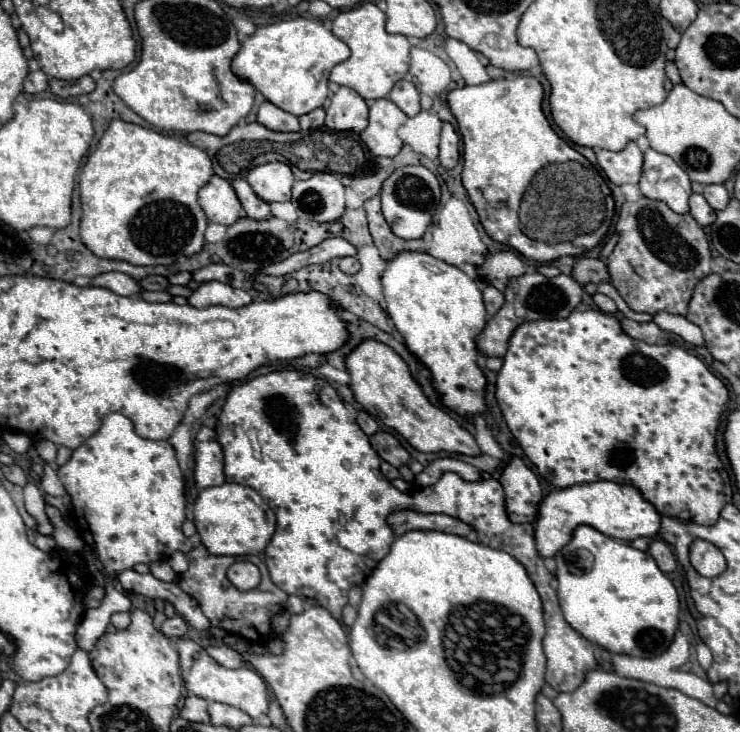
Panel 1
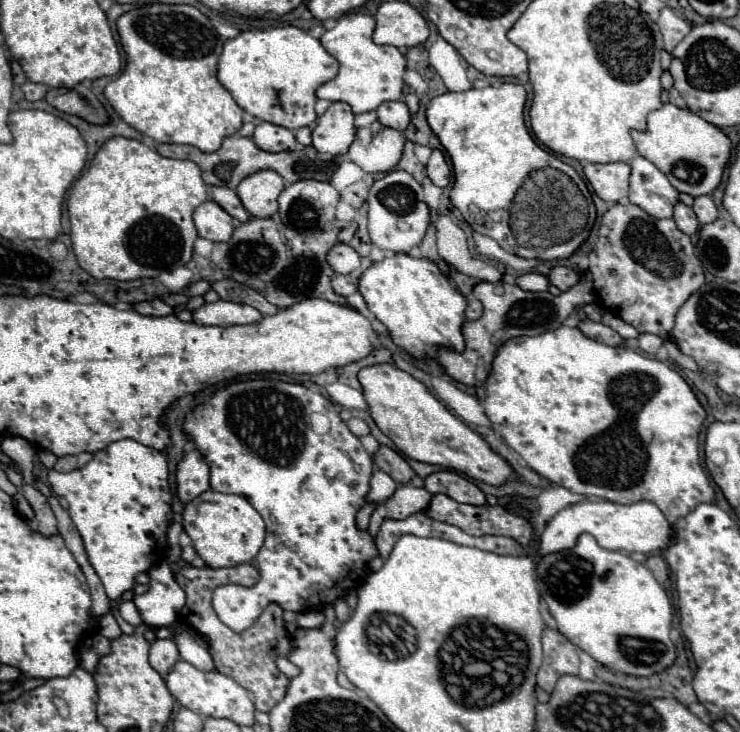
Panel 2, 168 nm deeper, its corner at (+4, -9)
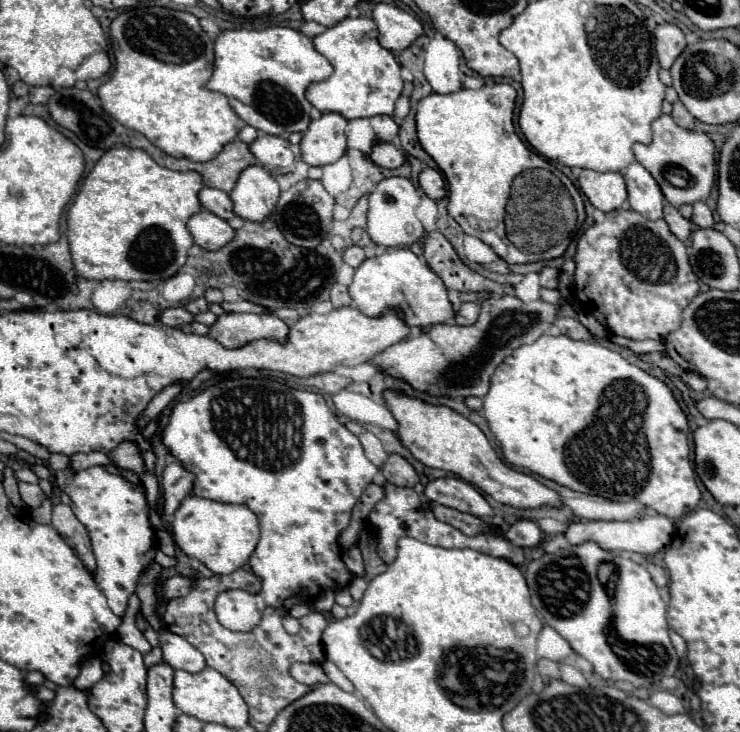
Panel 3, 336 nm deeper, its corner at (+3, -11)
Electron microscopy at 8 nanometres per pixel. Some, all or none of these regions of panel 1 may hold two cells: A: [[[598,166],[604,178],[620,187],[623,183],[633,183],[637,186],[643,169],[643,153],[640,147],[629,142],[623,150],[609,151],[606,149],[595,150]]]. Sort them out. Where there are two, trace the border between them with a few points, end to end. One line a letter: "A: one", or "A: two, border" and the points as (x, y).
A: one

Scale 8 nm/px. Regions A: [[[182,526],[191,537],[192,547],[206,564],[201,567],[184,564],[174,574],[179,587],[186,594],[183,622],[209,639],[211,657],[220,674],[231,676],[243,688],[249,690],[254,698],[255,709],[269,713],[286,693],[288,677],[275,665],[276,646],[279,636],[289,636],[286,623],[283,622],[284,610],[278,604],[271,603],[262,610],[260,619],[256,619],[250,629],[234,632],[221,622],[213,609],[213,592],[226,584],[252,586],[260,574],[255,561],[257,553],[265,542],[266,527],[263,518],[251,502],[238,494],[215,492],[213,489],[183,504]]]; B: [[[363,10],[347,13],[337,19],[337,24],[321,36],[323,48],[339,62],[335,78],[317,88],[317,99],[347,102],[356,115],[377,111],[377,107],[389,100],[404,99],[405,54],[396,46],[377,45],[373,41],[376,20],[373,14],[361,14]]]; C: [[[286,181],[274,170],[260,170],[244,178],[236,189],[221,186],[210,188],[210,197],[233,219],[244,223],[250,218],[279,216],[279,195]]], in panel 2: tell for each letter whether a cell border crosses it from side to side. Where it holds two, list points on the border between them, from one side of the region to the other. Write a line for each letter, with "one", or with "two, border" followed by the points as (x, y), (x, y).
A: two, border (254, 563), (245, 562), (225, 567), (206, 565)
B: one
C: two, border (236, 189), (242, 206), (251, 217)

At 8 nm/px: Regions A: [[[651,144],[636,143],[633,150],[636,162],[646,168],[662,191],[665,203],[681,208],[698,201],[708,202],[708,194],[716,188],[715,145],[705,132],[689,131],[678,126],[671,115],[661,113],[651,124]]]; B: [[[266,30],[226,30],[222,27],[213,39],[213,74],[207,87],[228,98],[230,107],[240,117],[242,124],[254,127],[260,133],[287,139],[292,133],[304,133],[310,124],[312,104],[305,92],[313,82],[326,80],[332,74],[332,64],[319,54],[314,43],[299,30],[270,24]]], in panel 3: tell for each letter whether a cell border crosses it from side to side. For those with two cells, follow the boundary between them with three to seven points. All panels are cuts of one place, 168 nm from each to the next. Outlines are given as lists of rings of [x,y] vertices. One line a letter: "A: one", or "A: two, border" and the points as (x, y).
A: one
B: one

